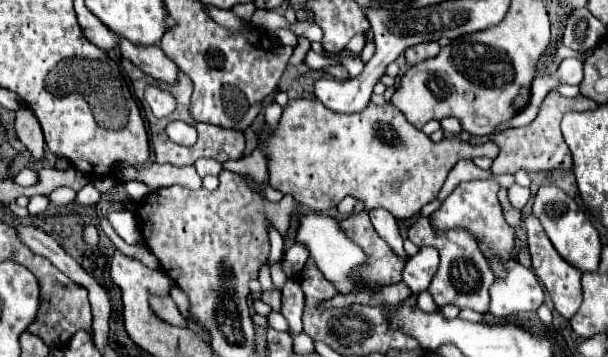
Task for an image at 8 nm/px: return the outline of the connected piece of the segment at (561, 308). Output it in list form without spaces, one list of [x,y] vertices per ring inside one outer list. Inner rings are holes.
[[[534,215],[526,217],[524,223],[526,223],[526,237],[528,237],[528,247],[530,247],[530,255],[532,255],[534,273],[536,273],[536,277],[540,279],[540,283],[544,285],[546,293],[552,297],[554,309],[556,309],[562,317],[570,319],[570,317],[578,311],[578,307],[580,307],[580,303],[582,303],[582,289],[580,289],[580,277],[582,277],[582,273],[580,273],[576,267],[568,265],[568,263],[556,253],[556,249],[552,247],[550,239],[546,237],[546,233],[544,233],[540,221],[538,221]]]

